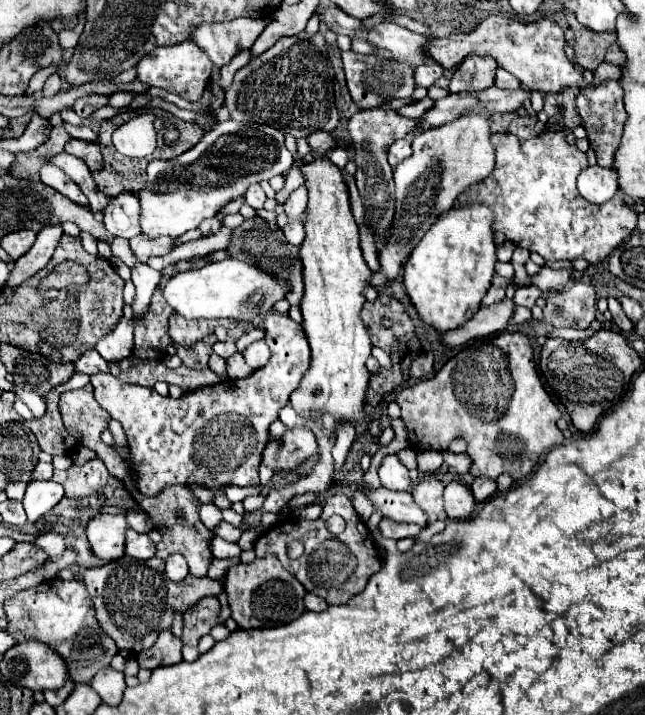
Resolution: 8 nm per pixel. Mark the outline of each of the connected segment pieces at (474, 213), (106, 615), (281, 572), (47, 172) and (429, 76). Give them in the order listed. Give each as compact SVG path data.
M486 205L454 207L442 213L404 265L404 287L414 309L438 333L462 327L492 285L496 263L492 219L494 213Z
M124 555L118 561L106 563L102 567L92 567L84 573L84 585L92 597L96 617L104 633L108 633L120 649L130 649L136 653L150 649L158 633L172 627L174 609L184 613L198 599L222 593L220 581L210 577L188 575L180 583L170 581L164 573L164 561L156 555L146 561L134 561L132 557Z
M272 555L254 559L252 563L232 565L224 579L224 591L228 593L232 619L238 623L240 629L286 625L306 611L304 585L294 575L290 575Z
M46 163L46 165L40 169L40 181L42 181L42 183L50 183L52 189L56 189L58 193L62 193L62 195L68 197L70 201L80 203L82 207L90 207L88 197L80 191L80 187L78 187L62 169L58 169L56 165Z
M436 63L420 65L420 67L414 69L416 85L420 85L420 87L432 87L434 81L436 81L438 77L442 77L442 73L444 73L444 69L442 69L440 65L436 65Z

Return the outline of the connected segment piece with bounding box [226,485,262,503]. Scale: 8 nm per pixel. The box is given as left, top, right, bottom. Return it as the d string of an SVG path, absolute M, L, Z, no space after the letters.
M256 485L256 487L226 487L226 495L228 495L228 499L234 503L234 501L242 501L242 499L246 499L246 497L250 497L250 495L260 495L260 487Z

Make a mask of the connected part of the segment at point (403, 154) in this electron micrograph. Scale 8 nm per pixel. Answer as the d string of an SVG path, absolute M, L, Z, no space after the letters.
M408 139L394 141L394 145L390 145L390 151L388 151L388 163L392 167L396 167L400 161L404 161L410 155L412 155L412 147L410 147L410 141Z

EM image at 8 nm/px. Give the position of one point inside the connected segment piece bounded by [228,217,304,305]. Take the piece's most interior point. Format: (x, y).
(261, 244)

